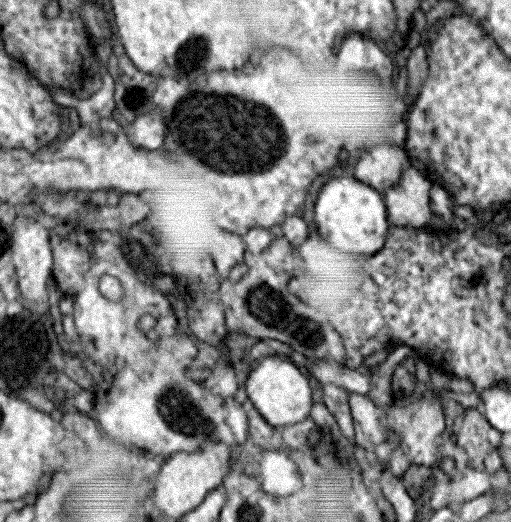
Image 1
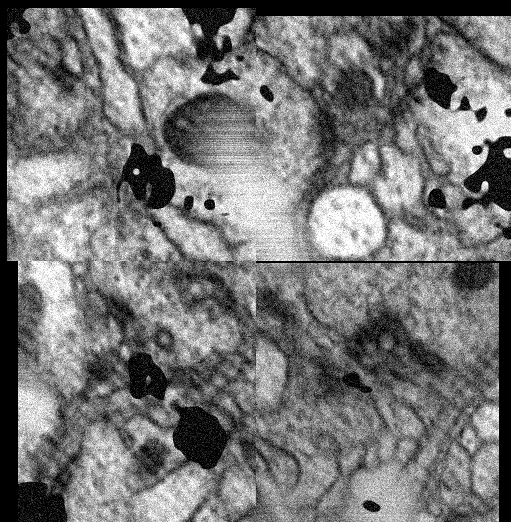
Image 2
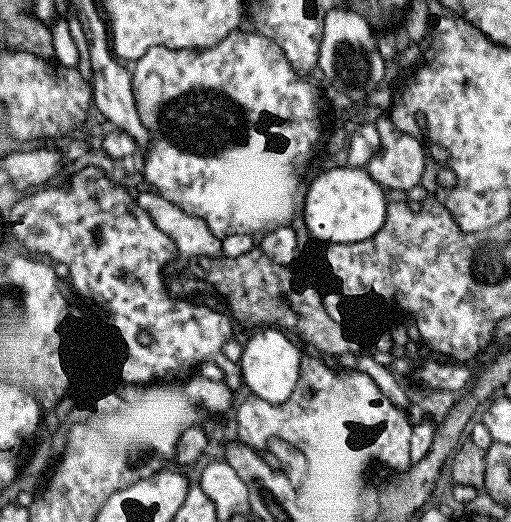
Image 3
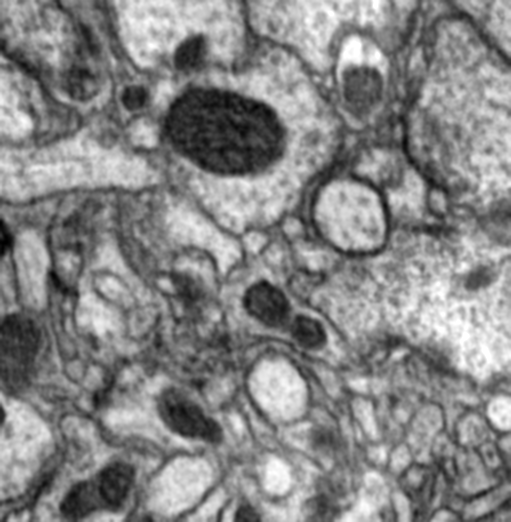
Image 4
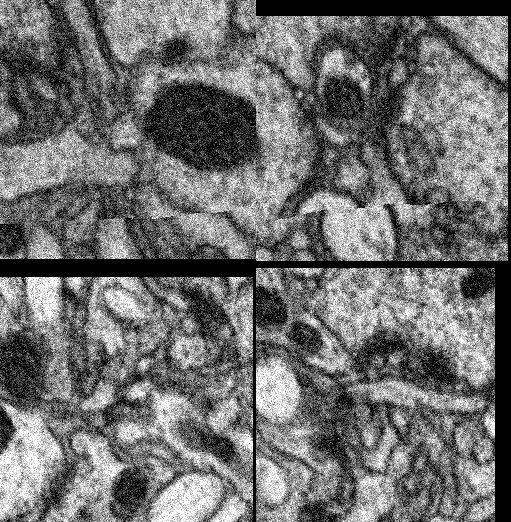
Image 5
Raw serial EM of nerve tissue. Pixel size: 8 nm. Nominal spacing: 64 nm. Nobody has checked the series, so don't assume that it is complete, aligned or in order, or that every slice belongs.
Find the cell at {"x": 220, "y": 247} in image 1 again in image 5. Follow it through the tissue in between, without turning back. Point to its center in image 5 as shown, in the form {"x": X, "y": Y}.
{"x": 197, "y": 227}

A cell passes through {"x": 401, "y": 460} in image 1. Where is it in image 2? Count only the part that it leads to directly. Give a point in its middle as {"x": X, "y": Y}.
{"x": 319, "y": 419}

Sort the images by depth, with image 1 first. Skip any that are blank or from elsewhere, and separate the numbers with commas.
1, 4, 5, 2, 3

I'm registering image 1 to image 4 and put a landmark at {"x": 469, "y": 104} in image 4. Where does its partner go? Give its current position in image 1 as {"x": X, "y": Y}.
{"x": 469, "y": 104}

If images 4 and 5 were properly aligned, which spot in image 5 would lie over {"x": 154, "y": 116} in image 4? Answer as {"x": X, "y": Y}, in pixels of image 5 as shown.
{"x": 140, "y": 114}

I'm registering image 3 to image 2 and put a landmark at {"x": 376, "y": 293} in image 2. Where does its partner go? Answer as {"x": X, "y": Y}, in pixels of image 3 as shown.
{"x": 389, "y": 291}

